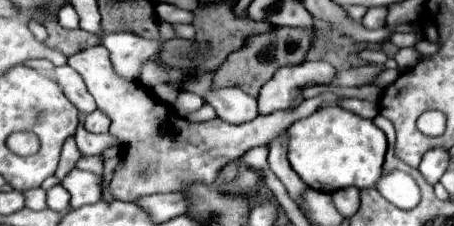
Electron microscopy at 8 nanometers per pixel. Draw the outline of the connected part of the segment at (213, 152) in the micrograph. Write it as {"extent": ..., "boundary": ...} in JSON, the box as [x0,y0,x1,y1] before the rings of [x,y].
{"extent":[68,45,338,201],"boundary":[[[98,45],[84,49],[82,53],[68,57],[68,65],[82,75],[90,95],[96,99],[98,109],[102,109],[112,119],[110,133],[116,135],[124,145],[124,167],[116,171],[110,181],[110,191],[116,199],[122,201],[134,201],[142,195],[152,193],[180,191],[186,183],[194,181],[214,183],[218,171],[224,165],[232,163],[258,145],[266,145],[296,119],[314,113],[324,101],[336,103],[338,99],[338,95],[324,93],[314,99],[306,99],[298,109],[258,115],[254,121],[242,125],[230,125],[218,117],[206,123],[188,123],[186,119],[176,117],[172,111],[166,113],[166,125],[152,125],[156,119],[152,113],[152,105],[156,105],[156,101],[150,99],[150,91],[144,85],[128,83],[114,75],[106,47]]]}

